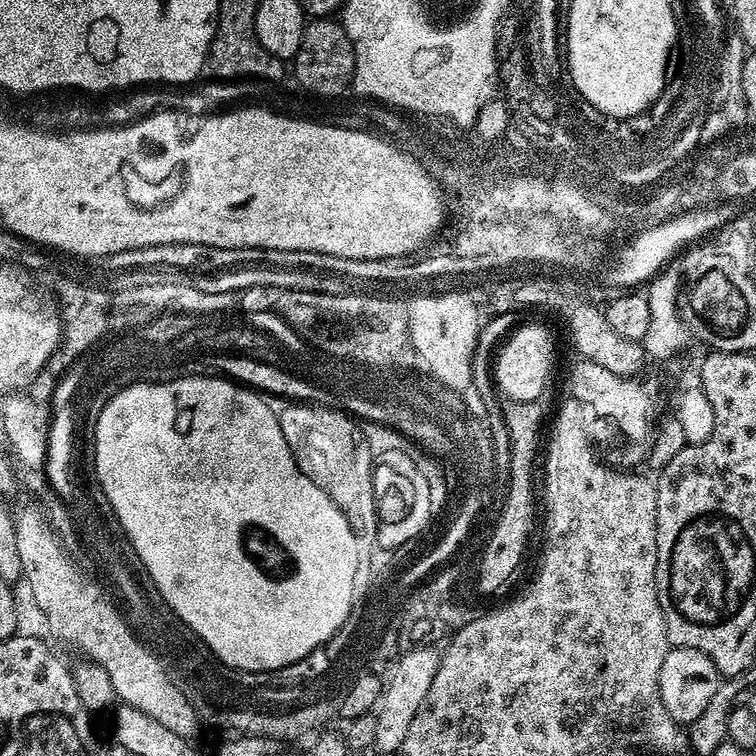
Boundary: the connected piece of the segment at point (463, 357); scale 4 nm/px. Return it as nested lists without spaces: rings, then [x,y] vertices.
[[[449,290],[443,296],[420,296],[417,300],[411,301],[408,309],[410,338],[417,357],[428,366],[430,371],[438,374],[441,382],[448,381],[448,384],[457,387],[472,379],[472,359],[476,349],[476,339],[482,327],[481,317],[474,314],[474,303],[475,300],[463,291],[460,293]]]

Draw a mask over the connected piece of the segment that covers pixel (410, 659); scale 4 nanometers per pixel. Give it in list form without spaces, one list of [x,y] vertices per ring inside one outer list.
[[[415,646],[409,649],[404,656],[399,657],[399,664],[391,669],[392,681],[389,684],[387,681],[382,692],[382,699],[378,704],[378,711],[375,713],[375,751],[399,753],[404,747],[404,739],[410,730],[410,722],[414,722],[414,718],[420,715],[424,705],[428,702],[430,686],[438,674],[441,653],[424,647]]]

